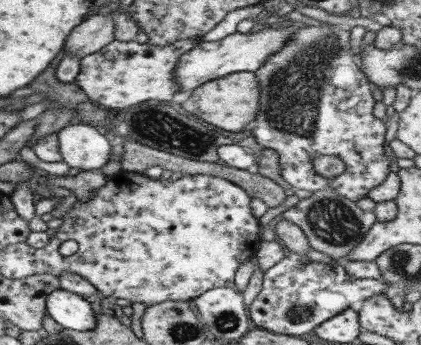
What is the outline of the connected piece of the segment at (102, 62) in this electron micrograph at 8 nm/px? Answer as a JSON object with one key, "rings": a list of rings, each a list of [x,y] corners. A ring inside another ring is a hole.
{"rings":[[[196,38],[179,39],[159,47],[148,43],[141,44],[134,39],[128,42],[114,39],[99,51],[81,59],[81,71],[75,82],[95,103],[113,110],[128,108],[149,100],[168,103],[181,98],[178,83],[176,79],[172,79],[172,69],[177,58],[197,42]]]}

